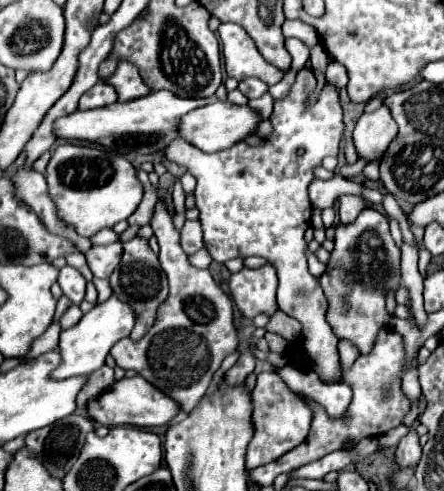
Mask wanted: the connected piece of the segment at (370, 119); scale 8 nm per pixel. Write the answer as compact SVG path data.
M384 105L376 109L374 113L364 113L354 129L354 145L360 159L366 159L368 163L380 161L390 145L390 141L396 137L398 127L392 121L392 115Z

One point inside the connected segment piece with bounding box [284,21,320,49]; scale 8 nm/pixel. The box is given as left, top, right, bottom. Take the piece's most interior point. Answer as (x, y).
(303, 31)

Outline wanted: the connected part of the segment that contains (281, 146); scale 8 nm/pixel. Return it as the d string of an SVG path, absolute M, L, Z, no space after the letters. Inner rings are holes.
M308 69L296 75L296 83L290 95L286 99L274 101L274 111L270 115L274 131L266 139L264 145L250 147L246 143L236 143L234 147L224 149L224 151L204 153L198 147L190 145L188 141L176 139L172 141L170 147L164 149L164 157L168 161L174 161L186 167L186 171L194 175L194 179L198 181L194 197L196 197L196 207L200 211L200 225L206 235L204 247L208 249L210 257L218 263L226 263L228 259L234 259L234 257L246 259L246 257L259 256L268 259L278 269L278 279L280 279L278 307L286 315L300 321L304 349L314 363L314 371L318 373L322 383L338 383L342 375L340 355L338 355L338 337L332 333L330 325L326 323L328 301L324 297L322 287L318 279L308 271L308 263L304 257L304 249L308 244L304 241L304 231L310 227L310 215L312 215L312 203L308 199L308 185L314 179L312 169L318 167L324 157L338 155L344 123L342 123L342 107L338 101L338 91L332 85L324 85L316 105L312 107L304 105L306 95L314 87L316 87L316 79Z

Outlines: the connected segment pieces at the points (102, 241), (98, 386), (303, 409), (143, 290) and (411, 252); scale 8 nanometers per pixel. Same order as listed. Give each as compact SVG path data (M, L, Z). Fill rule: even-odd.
M104 229L96 237L92 237L94 245L108 245L108 243L116 243L116 241L118 241L118 233L114 233L112 229Z
M104 365L102 369L94 371L88 379L88 385L80 391L80 397L78 397L78 413L84 413L86 411L86 403L90 399L96 399L98 395L102 395L108 387L112 387L116 383L114 379L114 369L110 369L108 365Z
M258 373L256 387L252 391L252 425L254 435L246 447L246 469L256 469L264 463L276 461L300 445L312 423L312 409L302 401L300 395L288 389L288 385L276 373Z
M134 237L130 241L124 241L122 243L124 247L124 255L122 255L122 263L116 267L116 271L112 273L110 277L110 285L114 289L114 293L122 299L122 301L128 301L136 313L138 313L138 321L134 325L134 331L130 333L130 339L132 341L138 341L146 335L146 331L154 325L156 321L156 313L158 313L158 307L166 301L168 297L168 279L166 279L166 273L162 271L160 267L160 261L158 257L152 253L150 245L148 245L148 239L144 237Z
M402 243L402 283L410 289L412 311L418 325L426 323L426 311L422 303L422 281L424 277L418 271L418 249L414 245Z

